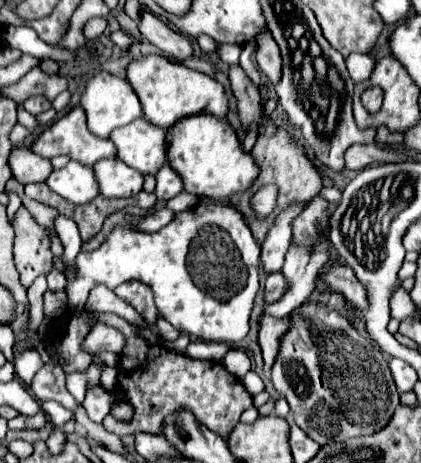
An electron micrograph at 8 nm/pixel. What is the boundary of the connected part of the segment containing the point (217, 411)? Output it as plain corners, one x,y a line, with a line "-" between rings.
93,314
95,324
107,324
111,328
117,328
125,336
125,348
119,358
119,376
117,376
117,390
125,396
125,402
133,406
133,418
129,422
117,420
113,414
107,414
103,418
105,430
117,434
117,436
133,436
137,432
149,432
149,434
163,434
163,422
169,414
175,414
177,410
189,410
209,430
219,434
221,438
229,438
235,424
239,422
239,416
243,410
253,406
253,396
245,390
239,378
229,374
225,366
211,360
193,360
185,354
177,354
173,350
167,350
159,344
147,344
139,328
131,326
127,320
123,320
117,314

